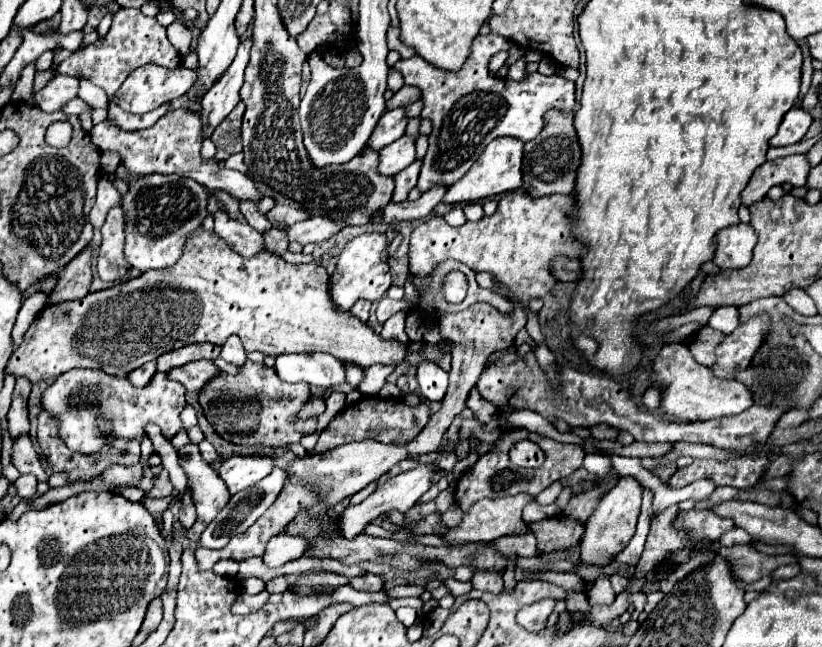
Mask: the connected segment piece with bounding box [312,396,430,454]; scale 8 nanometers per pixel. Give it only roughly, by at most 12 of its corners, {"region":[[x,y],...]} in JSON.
{"region":[[362,396],[320,434],[312,454],[374,438],[406,444],[430,406]]}

